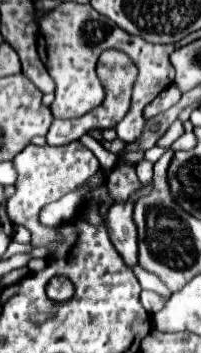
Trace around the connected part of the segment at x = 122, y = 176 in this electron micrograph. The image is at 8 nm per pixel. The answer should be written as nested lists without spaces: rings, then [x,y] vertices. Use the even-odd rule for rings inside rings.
[[[125,164],[117,166],[107,178],[107,190],[109,190],[109,194],[113,194],[115,204],[127,202],[141,188],[143,188],[143,184],[137,180],[133,166],[125,166]]]

